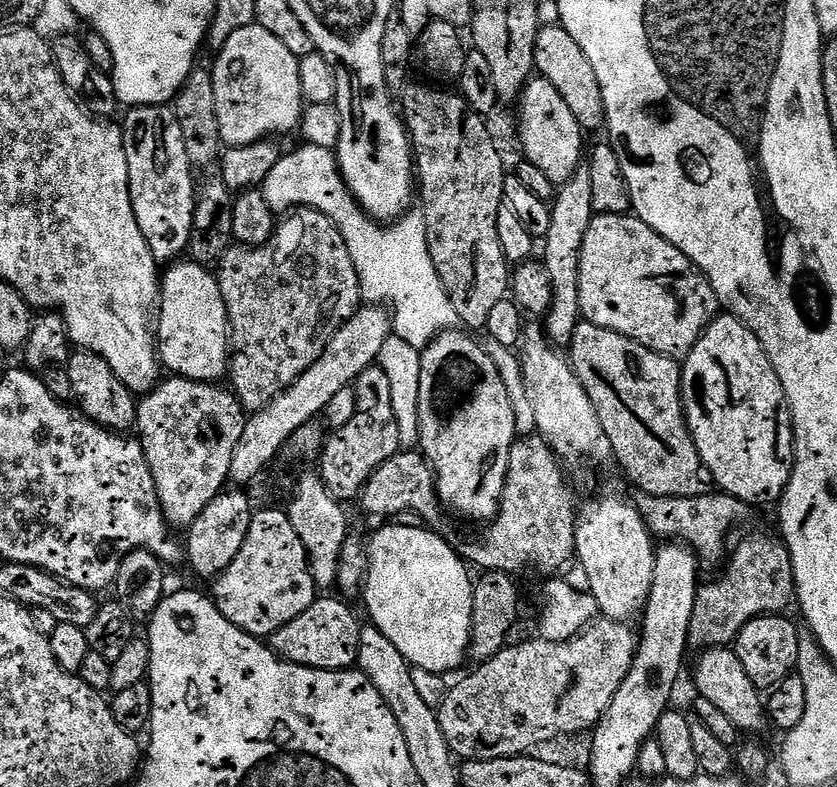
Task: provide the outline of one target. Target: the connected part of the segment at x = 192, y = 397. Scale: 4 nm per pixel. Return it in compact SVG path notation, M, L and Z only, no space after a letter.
M168 379L139 401L136 409L140 428L138 439L144 447L144 457L156 487L156 501L160 504L165 521L171 527L173 524L176 528L187 530L198 518L198 514L202 514L202 510L206 510L206 506L210 506L213 498L223 493L229 483L230 462L234 446L238 446L238 438L242 438L246 409L229 389L227 392L220 388L224 386L203 380Z

